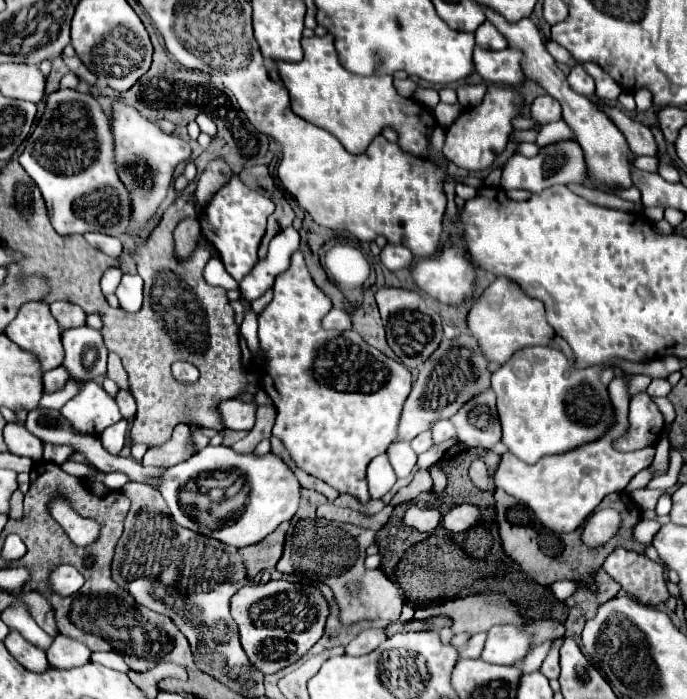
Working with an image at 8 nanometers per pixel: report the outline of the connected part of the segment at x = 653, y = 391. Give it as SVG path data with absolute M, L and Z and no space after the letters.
M655 378L647 388L649 396L667 396L669 392L671 392L671 384L667 380L663 380L663 378Z

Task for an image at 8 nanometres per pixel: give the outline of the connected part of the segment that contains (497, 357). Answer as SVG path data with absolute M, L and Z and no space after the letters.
M499 276L475 302L467 318L471 334L479 340L485 356L491 362L505 364L517 350L527 346L547 346L553 342L557 332L545 320L545 308L539 300L527 296L519 284Z

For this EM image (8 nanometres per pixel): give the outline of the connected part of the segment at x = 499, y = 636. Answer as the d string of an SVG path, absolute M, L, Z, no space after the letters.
M511 624L495 626L489 630L481 658L491 664L513 666L531 652L531 646L533 634L527 632L525 628L517 628Z

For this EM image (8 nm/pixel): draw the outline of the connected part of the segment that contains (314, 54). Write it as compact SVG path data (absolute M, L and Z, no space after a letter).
M323 36L323 38L303 38L301 42L303 46L303 60L297 62L297 64L291 64L291 62L277 62L277 68L279 68L279 76L285 84L285 88L289 90L289 96L291 96L291 108L297 116L325 128L327 132L331 132L333 136L339 138L339 142L345 146L347 152L351 154L361 154L369 142L381 134L381 130L385 126L393 126L397 132L399 132L399 146L405 150L405 152L411 152L415 156L421 156L421 158L429 158L429 142L431 142L431 132L435 128L435 118L433 114L427 110L427 108L421 108L419 104L415 106L413 112L405 112L401 108L401 98L393 86L393 78L391 76L357 76L357 74L351 74L347 72L341 64L339 64L339 58L337 58L337 52L335 52L335 46L333 46L333 36Z

